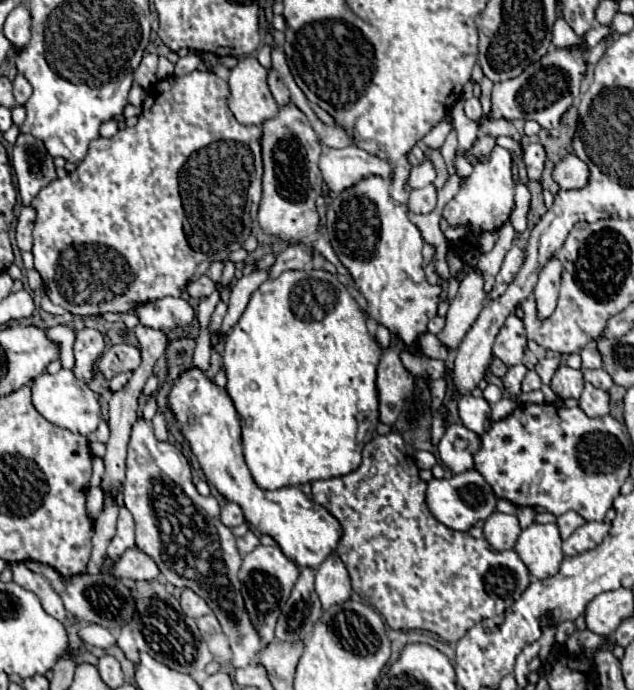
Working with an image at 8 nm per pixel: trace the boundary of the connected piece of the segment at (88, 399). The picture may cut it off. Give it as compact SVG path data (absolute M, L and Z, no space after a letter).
M62 368L58 374L44 372L38 378L34 378L34 382L32 382L32 402L34 402L34 408L46 420L50 420L54 426L78 432L82 436L94 434L100 420L102 420L102 412L100 412L100 404L98 404L96 394L88 388L86 382L78 380L72 370Z

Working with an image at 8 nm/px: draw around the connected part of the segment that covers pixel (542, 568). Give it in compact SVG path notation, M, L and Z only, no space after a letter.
M556 524L528 526L518 536L514 550L526 564L530 576L536 576L538 580L554 576L564 558L562 538Z

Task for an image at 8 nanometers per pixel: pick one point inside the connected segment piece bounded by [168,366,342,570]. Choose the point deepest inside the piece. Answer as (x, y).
(307, 532)

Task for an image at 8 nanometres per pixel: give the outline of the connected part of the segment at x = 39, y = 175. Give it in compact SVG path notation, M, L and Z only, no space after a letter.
M18 134L12 150L12 168L24 206L30 206L34 196L56 180L52 156L42 146L42 140L30 134Z

